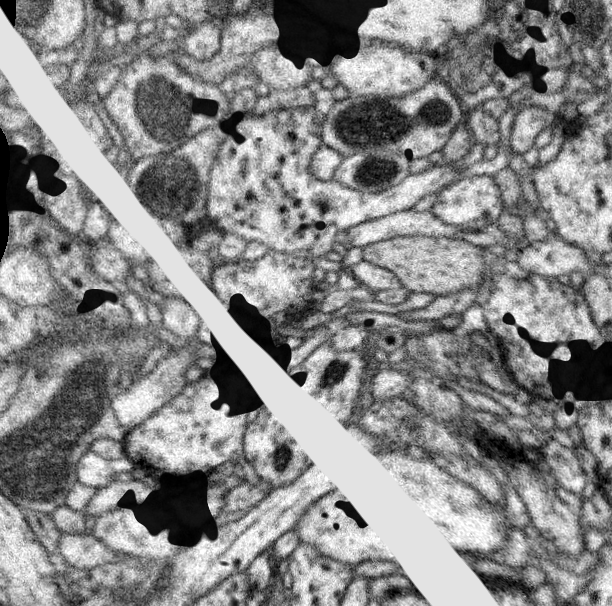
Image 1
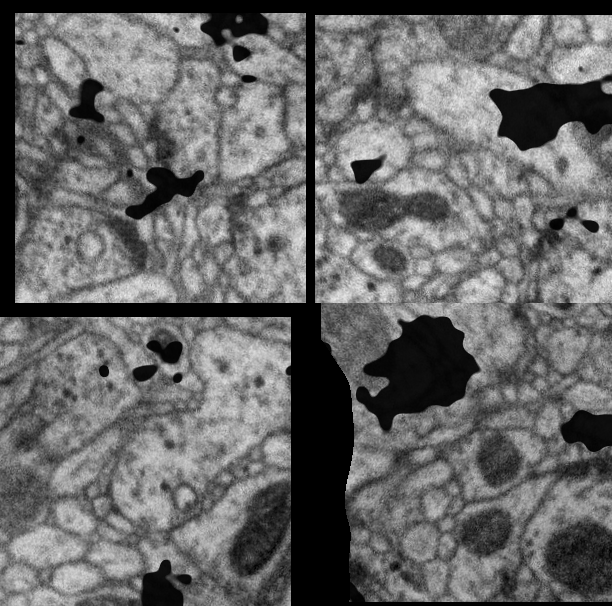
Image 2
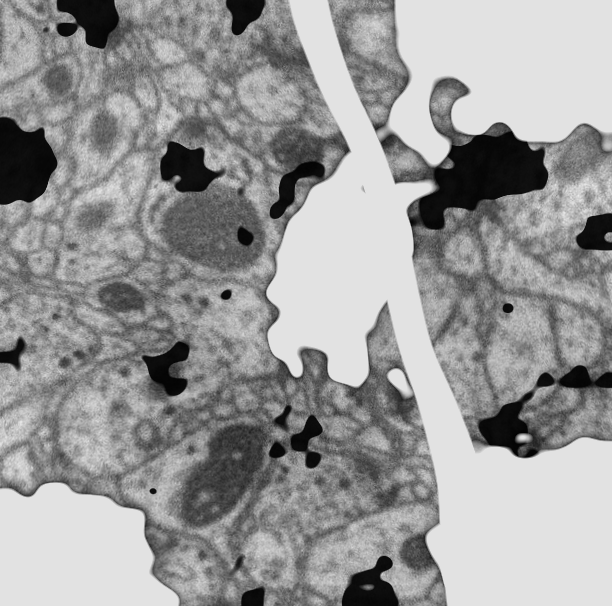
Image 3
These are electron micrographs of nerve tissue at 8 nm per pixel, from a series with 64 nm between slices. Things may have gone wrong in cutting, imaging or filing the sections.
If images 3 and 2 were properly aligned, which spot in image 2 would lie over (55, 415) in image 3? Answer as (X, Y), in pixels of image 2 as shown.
(105, 473)

